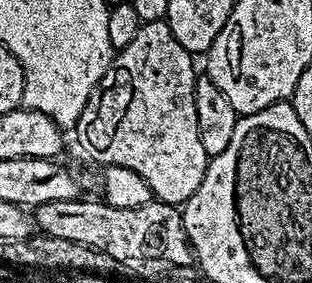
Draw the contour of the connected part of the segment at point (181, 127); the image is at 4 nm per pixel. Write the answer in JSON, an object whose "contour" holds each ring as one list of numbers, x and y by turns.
{"contour":[[153,21,152,23,142,24,137,33,137,37,133,37,133,41,129,41,129,45,125,45,125,49,121,49,111,60,111,66,108,67,106,73,101,77,95,92,89,97,89,101,85,105,85,109,79,114,79,122,73,128,75,139,79,142,79,147,92,159,95,163,103,163,107,167,124,167,131,169,133,173,137,173,146,181,152,196,160,203,169,203,172,205,182,205,186,203,190,195,201,185,203,174,207,171,209,156,205,153,205,148,201,146,201,137,197,129,197,105,195,104,195,81,197,78,197,70,195,71,195,63,192,52,187,51,181,45,181,41,177,41,177,37,173,37,173,29,169,29,166,21]]}

